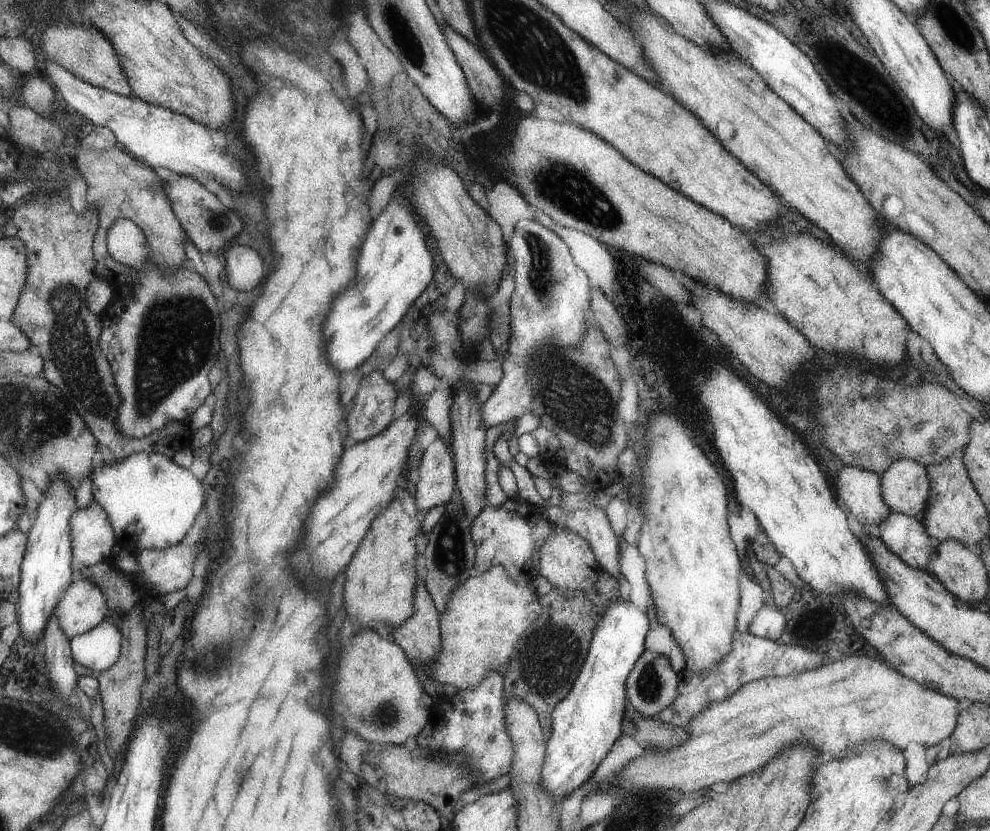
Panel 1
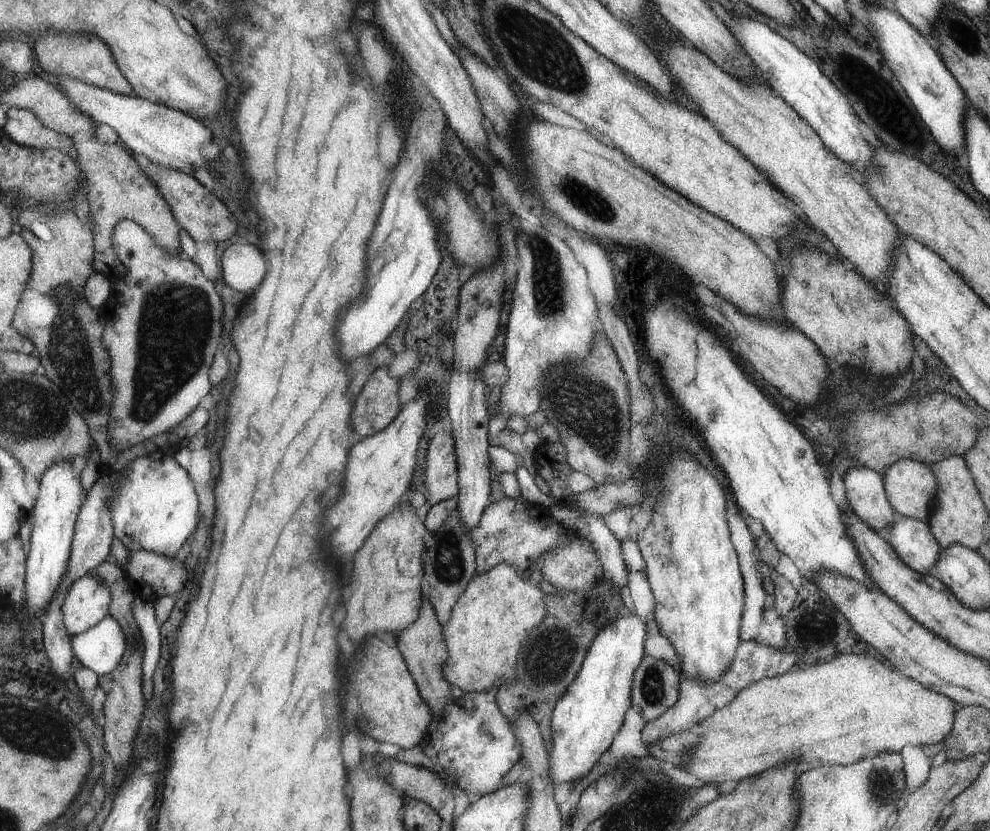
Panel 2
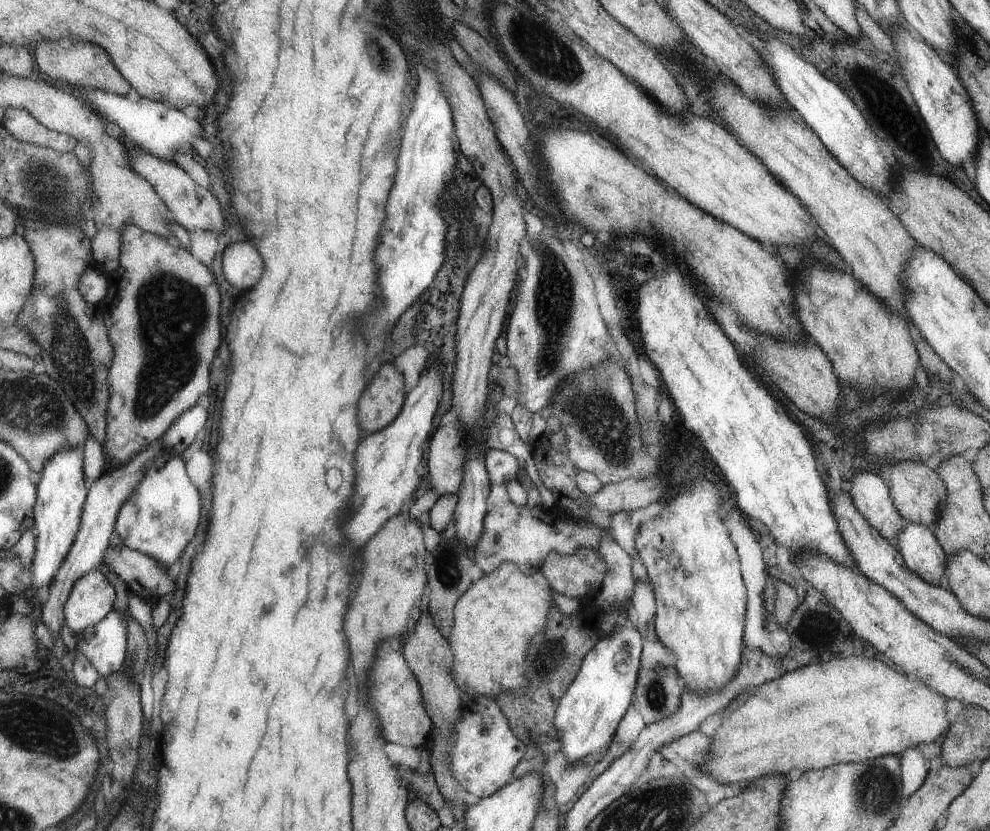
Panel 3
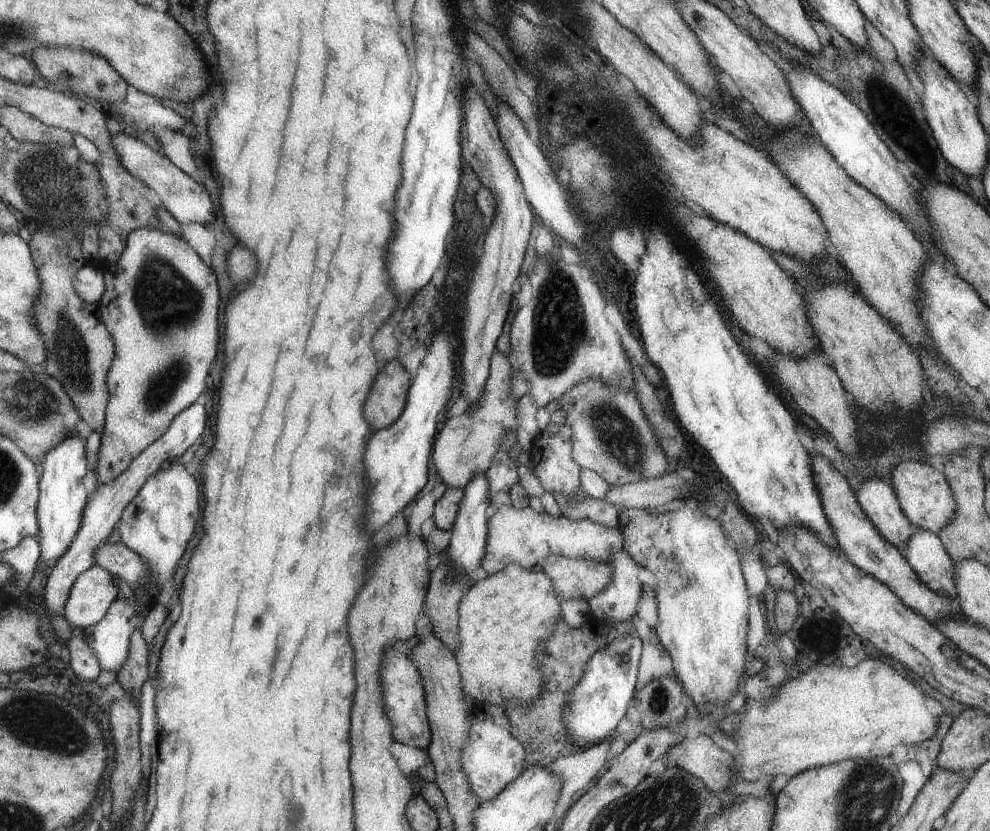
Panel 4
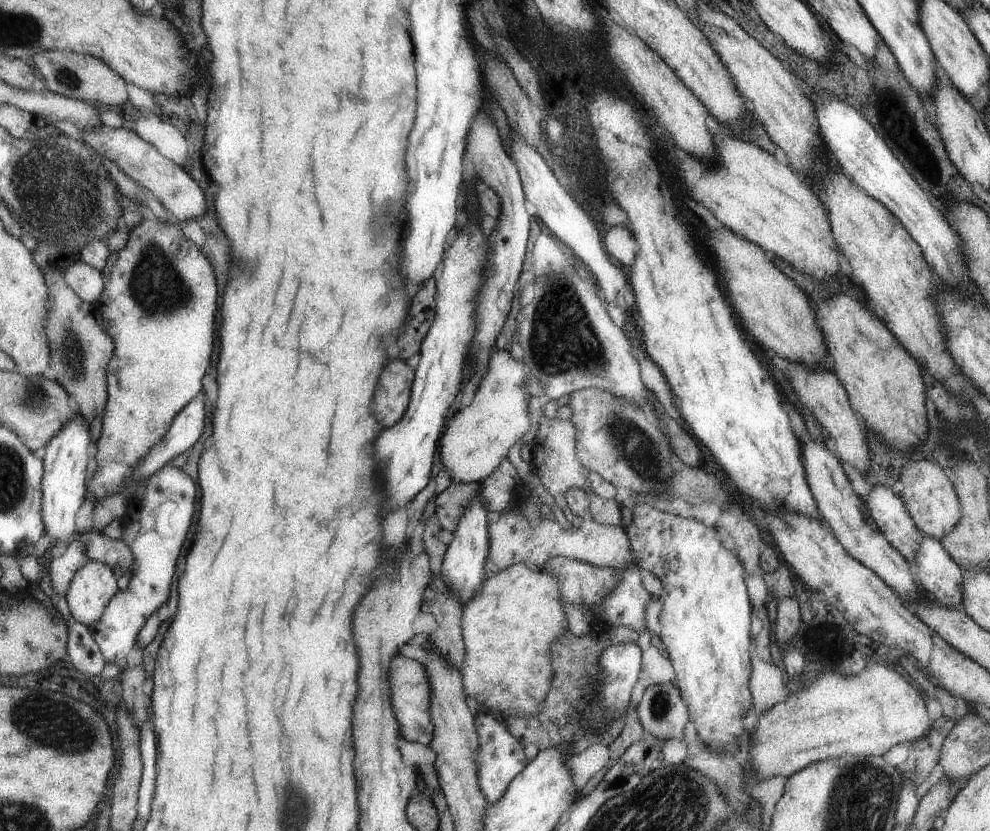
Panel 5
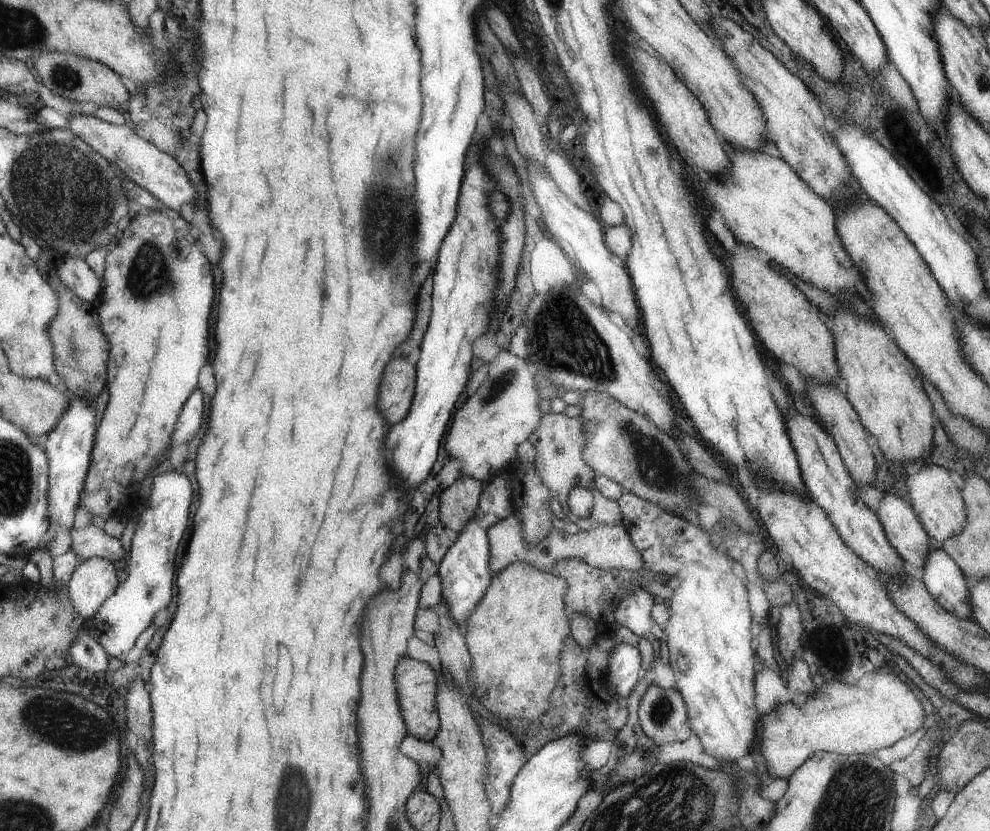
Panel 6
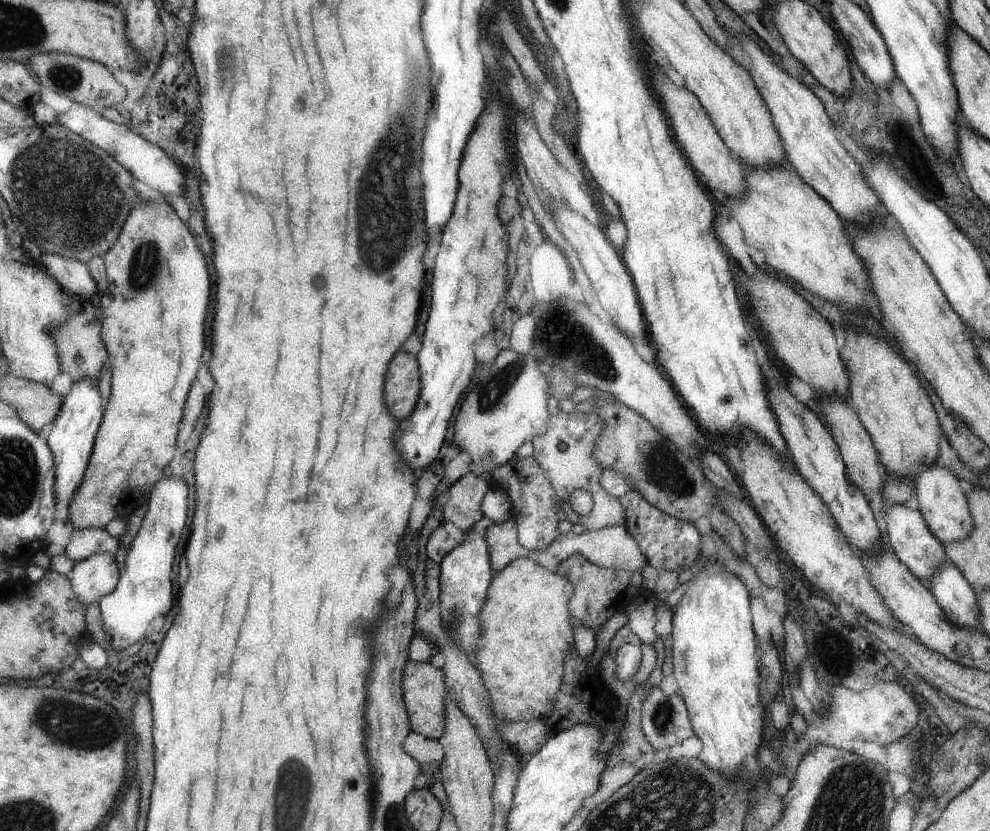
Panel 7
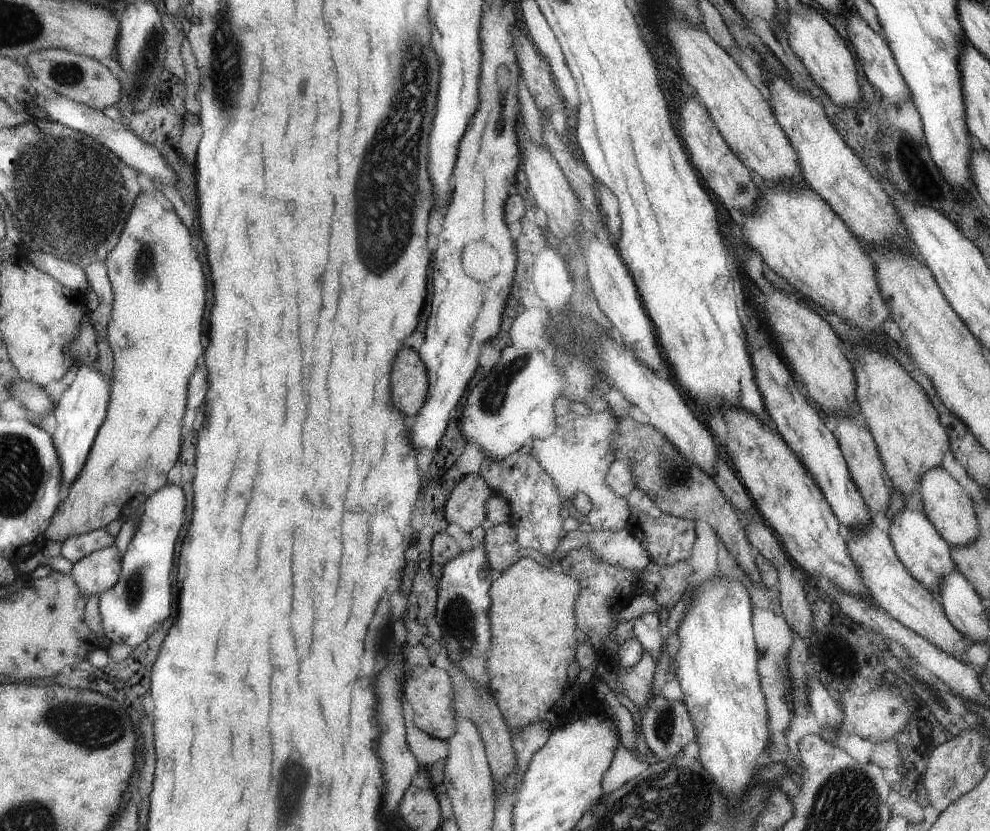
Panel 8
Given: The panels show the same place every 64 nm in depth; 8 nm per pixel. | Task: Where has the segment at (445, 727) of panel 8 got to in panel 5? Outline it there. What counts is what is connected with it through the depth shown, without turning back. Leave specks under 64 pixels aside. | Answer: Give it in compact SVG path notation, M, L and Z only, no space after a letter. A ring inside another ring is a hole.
M400 653L395 654L389 662L387 672L389 682L389 700L397 722L399 722L399 736L405 741L428 746L432 741L433 722L429 714L429 678L419 661L407 659Z

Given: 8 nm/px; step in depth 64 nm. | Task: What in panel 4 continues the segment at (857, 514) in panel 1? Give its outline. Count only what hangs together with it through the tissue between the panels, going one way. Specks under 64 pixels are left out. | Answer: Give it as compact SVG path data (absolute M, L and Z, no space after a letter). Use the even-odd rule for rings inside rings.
M865 478L854 494L856 502L872 522L873 527L892 546L899 548L907 544L914 527L900 510L900 504L891 485L877 478Z

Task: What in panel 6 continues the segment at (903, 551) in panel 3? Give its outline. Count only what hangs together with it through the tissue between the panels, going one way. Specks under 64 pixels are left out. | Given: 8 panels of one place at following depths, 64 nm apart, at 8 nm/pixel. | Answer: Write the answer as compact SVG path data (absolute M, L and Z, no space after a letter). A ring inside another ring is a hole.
M933 547L928 564L921 570L921 580L932 597L955 618L972 618L969 581L963 571L939 547Z

